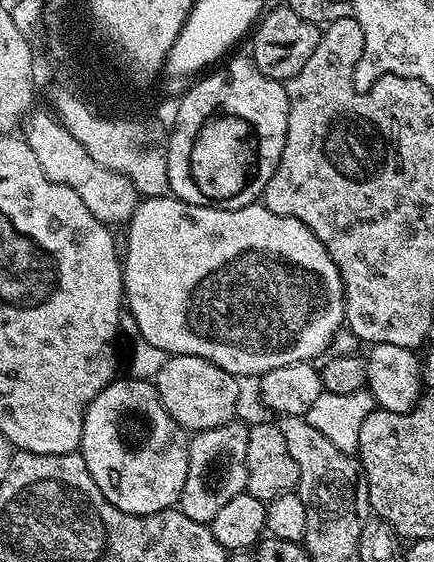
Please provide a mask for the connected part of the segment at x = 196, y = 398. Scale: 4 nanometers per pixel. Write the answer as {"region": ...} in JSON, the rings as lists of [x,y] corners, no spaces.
{"region":[[[197,355],[168,356],[165,367],[161,367],[161,371],[157,371],[157,375],[153,378],[153,384],[165,411],[169,411],[171,418],[182,429],[192,434],[221,427],[236,420],[240,378],[233,376],[229,371],[221,371],[221,367]]]}

